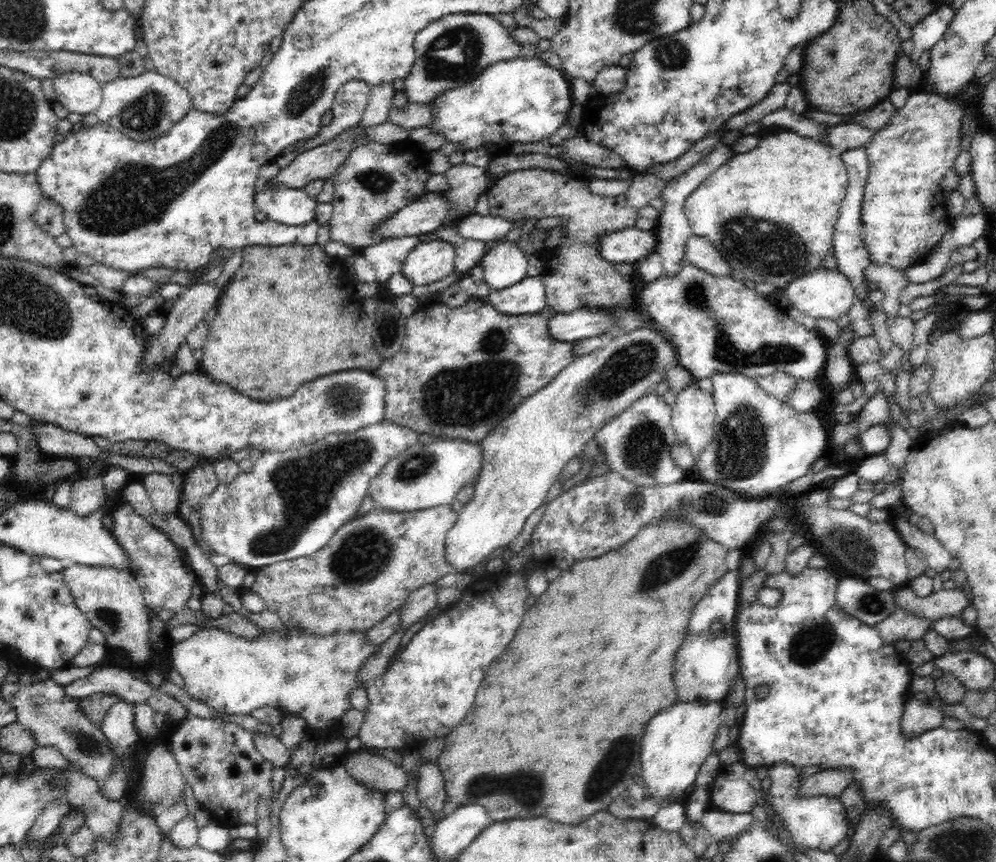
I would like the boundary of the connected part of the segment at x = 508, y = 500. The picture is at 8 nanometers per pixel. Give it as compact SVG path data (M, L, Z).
M638 329L631 332L622 333L622 336L616 336L611 340L606 340L604 345L590 354L583 355L575 360L562 370L556 377L554 377L546 387L538 390L533 396L524 399L521 406L514 409L514 412L510 412L504 420L500 420L496 424L496 428L482 438L482 442L476 442L482 447L483 464L480 475L476 478L475 490L470 502L466 502L461 508L458 514L458 520L454 523L454 526L448 530L446 534L446 559L448 559L448 565L450 568L456 569L459 573L471 570L480 562L489 560L489 555L493 550L509 546L516 536L522 532L528 516L534 512L539 506L544 503L544 498L548 494L548 490L556 484L562 470L566 467L566 464L570 463L578 454L581 454L584 450L584 446L594 438L594 435L607 423L610 422L615 416L618 416L621 412L624 412L626 408L629 408L636 400L640 400L642 396L647 394L648 388L655 388L658 382L662 382L666 375L666 370L673 365L678 365L679 359L677 358L677 351L675 350L675 344L667 341L664 337L657 334L654 330Z

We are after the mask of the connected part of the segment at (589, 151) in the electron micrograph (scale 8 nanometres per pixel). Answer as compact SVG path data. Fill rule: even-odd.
M582 131L557 145L563 146L563 153L559 157L574 158L578 162L598 168L628 168L621 156L605 146L590 142Z

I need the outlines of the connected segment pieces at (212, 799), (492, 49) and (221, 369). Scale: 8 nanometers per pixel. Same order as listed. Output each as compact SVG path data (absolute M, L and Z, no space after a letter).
M188 715L181 723L173 726L170 747L182 771L185 783L192 788L198 804L210 813L211 821L224 827L256 825L260 796L271 805L272 770L275 766L266 760L255 747L254 735L236 723L228 723L217 718L198 718Z
M458 12L446 14L418 30L414 38L416 60L404 78L404 96L408 103L430 103L446 90L458 88L482 74L490 64L520 57L520 34L512 33L491 14Z
M287 244L284 246L264 246L254 245L244 247L240 250L239 261L240 268L234 273L231 281L223 289L223 293L217 302L216 315L209 323L206 344L202 348L204 356L200 361L200 372L218 382L230 384L236 392L242 392L242 395L254 396L254 400L276 400L282 396L294 394L298 386L318 377L327 376L326 372L342 372L342 368L364 368L366 371L373 371L381 366L385 360L381 354L374 348L372 340L372 318L364 314L360 298L358 296L340 296L342 288L342 275L340 267L344 262L344 257L334 257L324 251L324 248L316 244L314 246L302 246L300 244Z

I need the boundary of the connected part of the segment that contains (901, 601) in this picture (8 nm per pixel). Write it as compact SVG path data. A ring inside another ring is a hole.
M902 586L893 590L894 605L914 616L923 616L928 620L940 620L946 617L961 617L963 610L970 602L961 587L956 589L934 591L921 597L910 586Z

